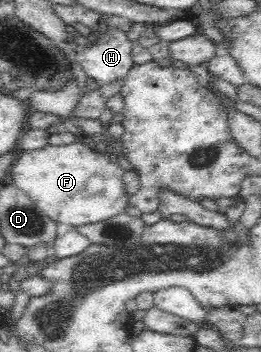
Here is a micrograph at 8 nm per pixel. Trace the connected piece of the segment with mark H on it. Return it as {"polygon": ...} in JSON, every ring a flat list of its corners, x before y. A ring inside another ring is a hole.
{"polygon":[[107,26,102,28,96,42,78,48,78,52,73,53,73,59,82,68,89,79,96,80,100,86,121,80,129,74,129,70,134,66,132,62,133,42,127,37,123,30]]}

